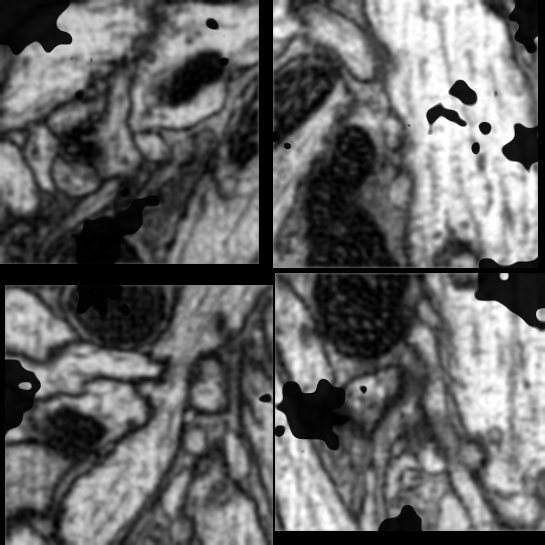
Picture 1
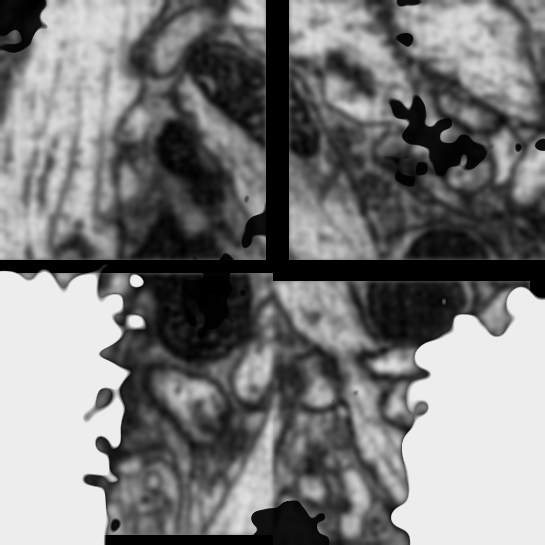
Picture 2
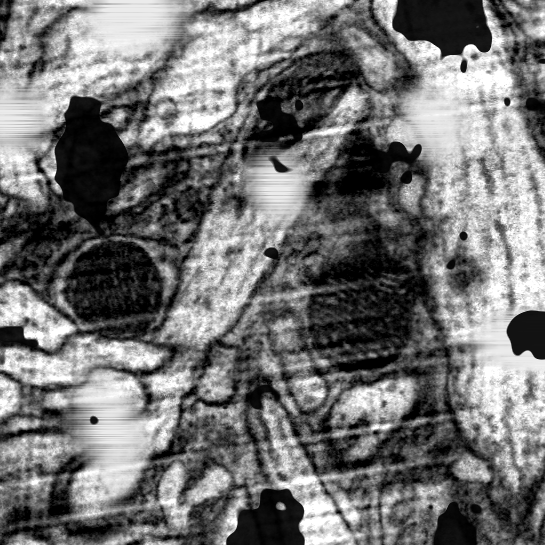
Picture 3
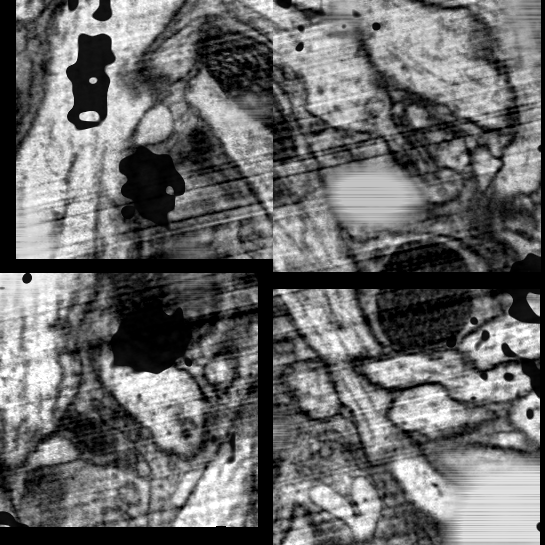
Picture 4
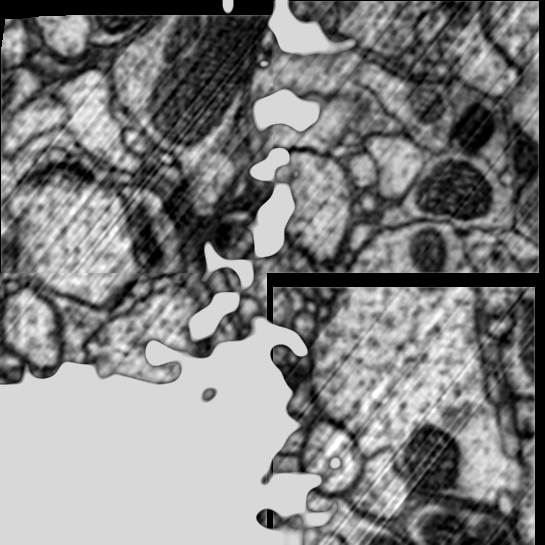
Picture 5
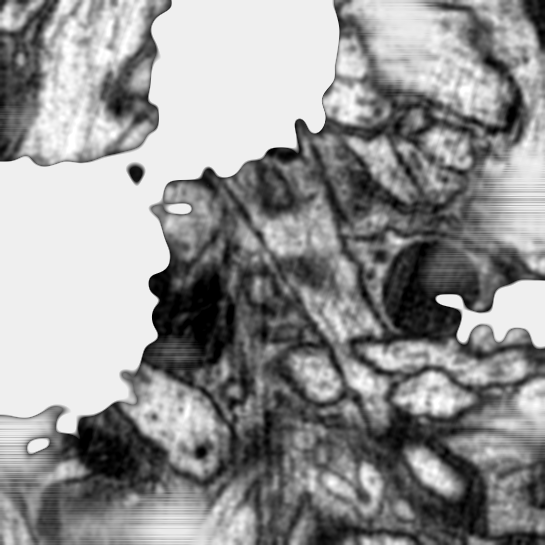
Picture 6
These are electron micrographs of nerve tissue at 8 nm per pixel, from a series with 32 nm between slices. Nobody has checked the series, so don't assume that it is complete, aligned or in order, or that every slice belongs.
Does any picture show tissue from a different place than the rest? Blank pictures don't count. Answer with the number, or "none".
5

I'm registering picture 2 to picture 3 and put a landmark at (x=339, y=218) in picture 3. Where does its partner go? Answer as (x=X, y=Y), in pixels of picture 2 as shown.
(x=198, y=205)

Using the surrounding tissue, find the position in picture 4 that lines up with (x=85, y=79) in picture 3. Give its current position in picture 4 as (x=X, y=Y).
(x=454, y=78)

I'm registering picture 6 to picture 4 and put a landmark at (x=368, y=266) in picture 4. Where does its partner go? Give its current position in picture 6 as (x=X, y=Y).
(x=373, y=267)

